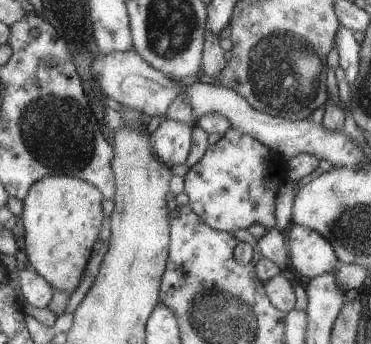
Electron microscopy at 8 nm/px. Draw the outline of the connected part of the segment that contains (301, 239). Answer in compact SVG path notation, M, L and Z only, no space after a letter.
M294 222L286 232L291 269L310 279L338 269L335 248L322 233Z

